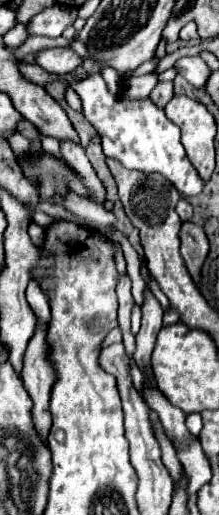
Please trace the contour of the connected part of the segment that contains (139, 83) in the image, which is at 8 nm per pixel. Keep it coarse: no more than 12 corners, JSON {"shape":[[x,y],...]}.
{"shape":[[157,73],[131,77],[127,97],[145,97],[157,85]]}

